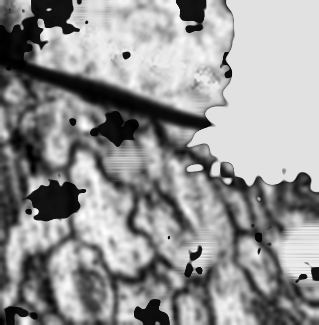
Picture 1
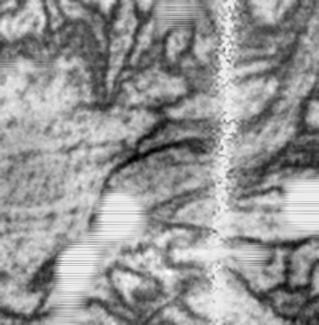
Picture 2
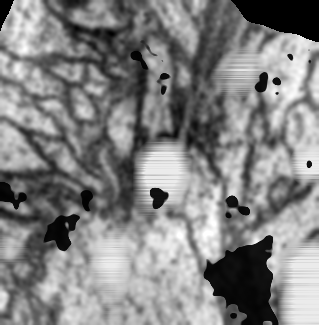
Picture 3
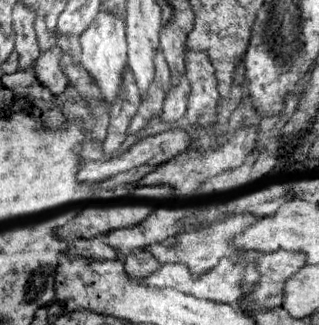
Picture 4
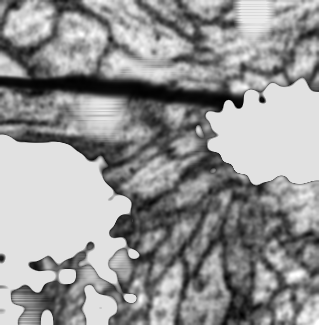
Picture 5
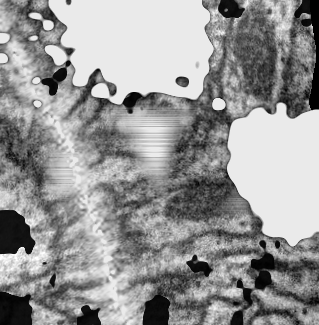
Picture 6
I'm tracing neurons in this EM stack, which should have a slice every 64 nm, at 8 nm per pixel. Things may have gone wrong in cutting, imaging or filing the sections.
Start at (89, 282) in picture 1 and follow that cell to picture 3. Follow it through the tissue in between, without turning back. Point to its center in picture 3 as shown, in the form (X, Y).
(307, 127)

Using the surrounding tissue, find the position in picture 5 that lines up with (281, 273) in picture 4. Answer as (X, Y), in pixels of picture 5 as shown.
(49, 45)

